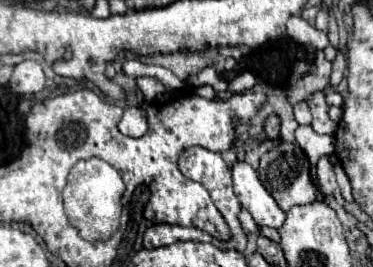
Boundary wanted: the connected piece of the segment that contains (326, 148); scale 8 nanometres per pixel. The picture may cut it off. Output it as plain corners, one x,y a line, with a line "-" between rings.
300,125
296,129
296,143
306,151
310,165
312,165
312,177
316,175
316,163
322,155
334,153
334,139
330,135
318,135
310,125

